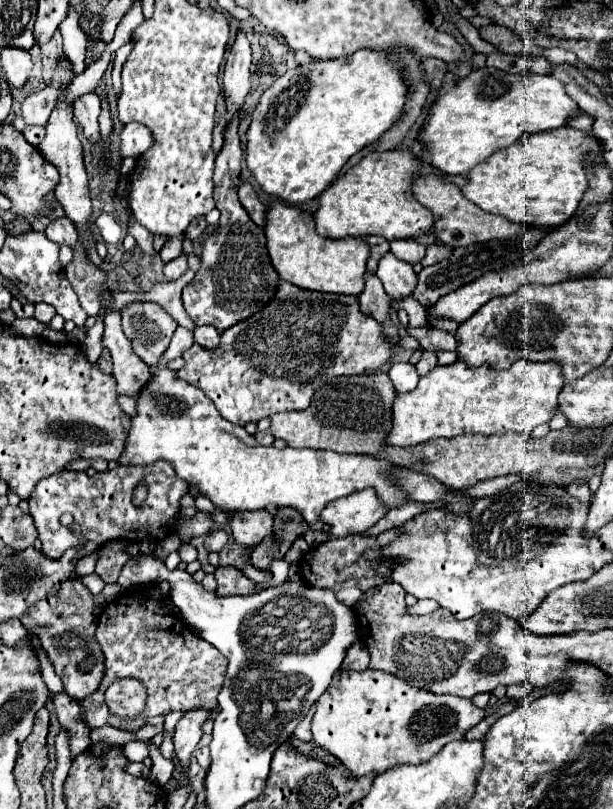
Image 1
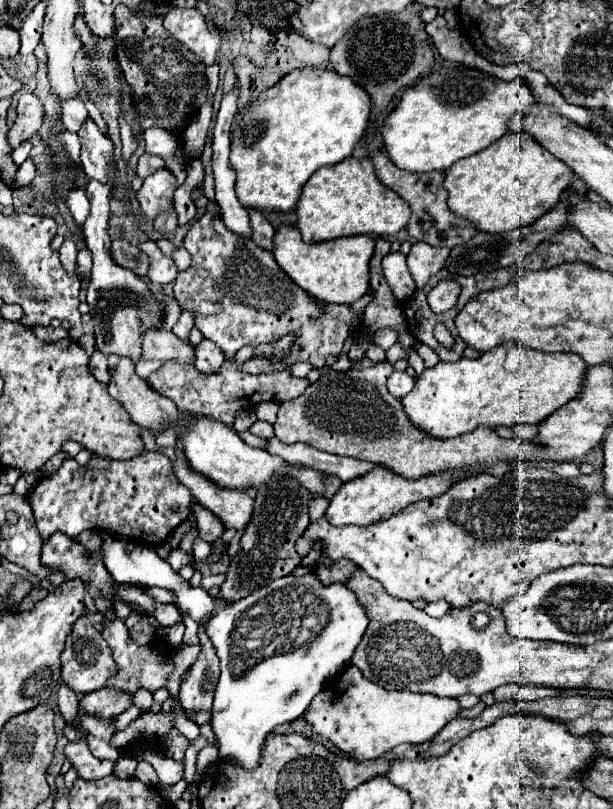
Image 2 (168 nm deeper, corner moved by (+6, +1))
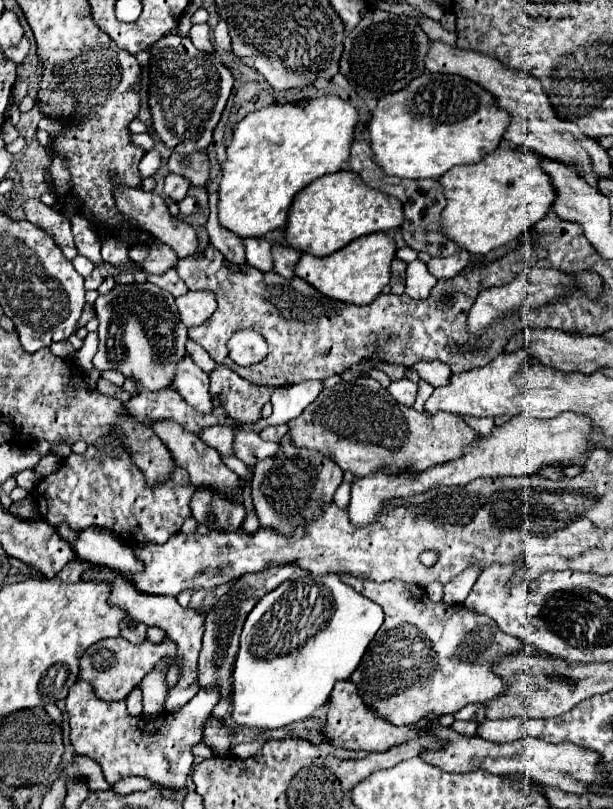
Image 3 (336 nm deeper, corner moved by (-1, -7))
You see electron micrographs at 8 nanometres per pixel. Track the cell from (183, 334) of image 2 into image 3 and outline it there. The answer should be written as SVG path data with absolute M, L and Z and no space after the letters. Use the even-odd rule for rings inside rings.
M187 292L179 298L175 298L175 304L179 308L181 322L187 328L201 326L205 320L211 318L211 314L217 308L215 296L211 296L211 292Z

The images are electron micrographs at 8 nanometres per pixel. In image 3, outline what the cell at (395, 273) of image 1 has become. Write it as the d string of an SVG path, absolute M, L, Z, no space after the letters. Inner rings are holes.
M413 260L407 264L407 280L405 280L405 294L411 298L425 300L429 290L435 286L437 278L429 274L427 266L421 260Z

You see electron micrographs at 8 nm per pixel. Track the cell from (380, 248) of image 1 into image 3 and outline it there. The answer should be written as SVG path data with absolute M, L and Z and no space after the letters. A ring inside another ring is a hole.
M393 258L391 262L391 292L393 294L403 294L403 284L405 284L405 262L401 262L399 258Z

